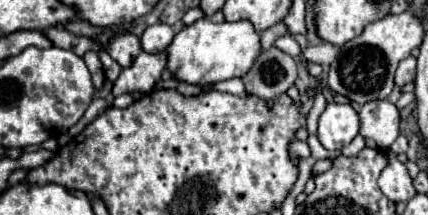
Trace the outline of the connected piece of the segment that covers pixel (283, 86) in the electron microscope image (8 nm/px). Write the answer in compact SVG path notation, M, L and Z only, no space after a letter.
M273 46L257 58L255 66L241 80L249 94L273 100L295 84L297 64L289 54Z

